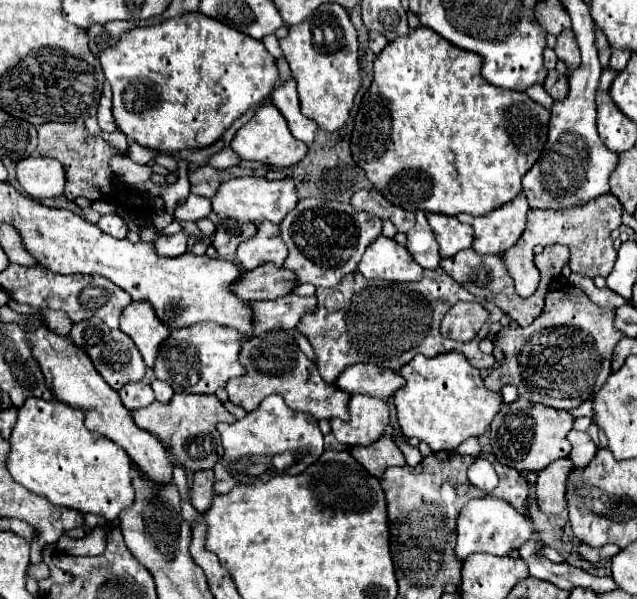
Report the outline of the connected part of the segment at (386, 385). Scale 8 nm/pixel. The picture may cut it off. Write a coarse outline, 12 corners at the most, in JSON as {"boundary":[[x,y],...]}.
{"boundary":[[356,363],[336,385],[380,399],[404,387],[398,371]]}

